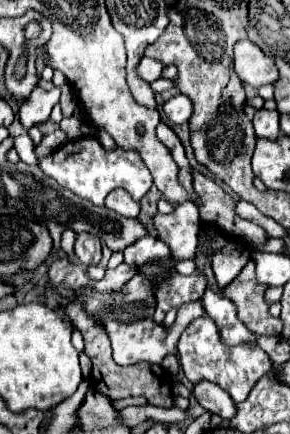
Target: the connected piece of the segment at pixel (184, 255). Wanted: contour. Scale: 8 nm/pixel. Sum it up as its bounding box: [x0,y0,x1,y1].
[153,202,201,274]

